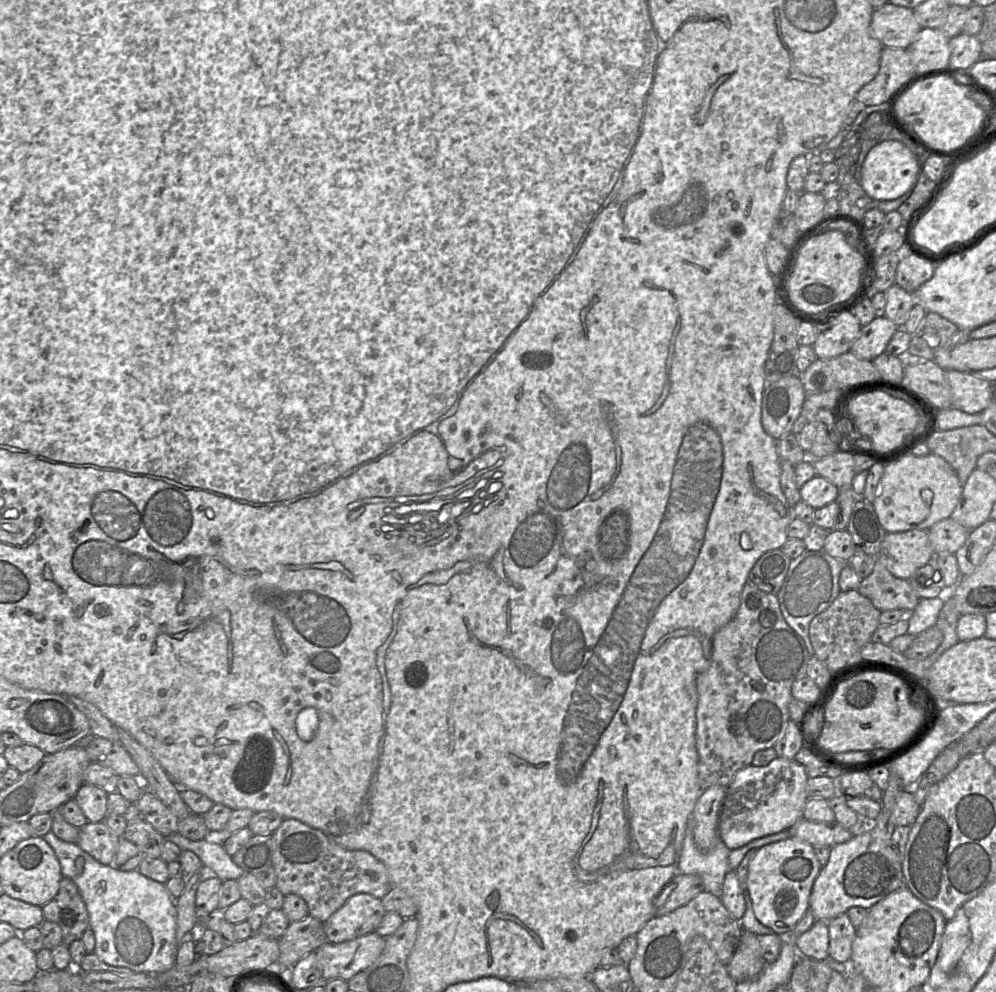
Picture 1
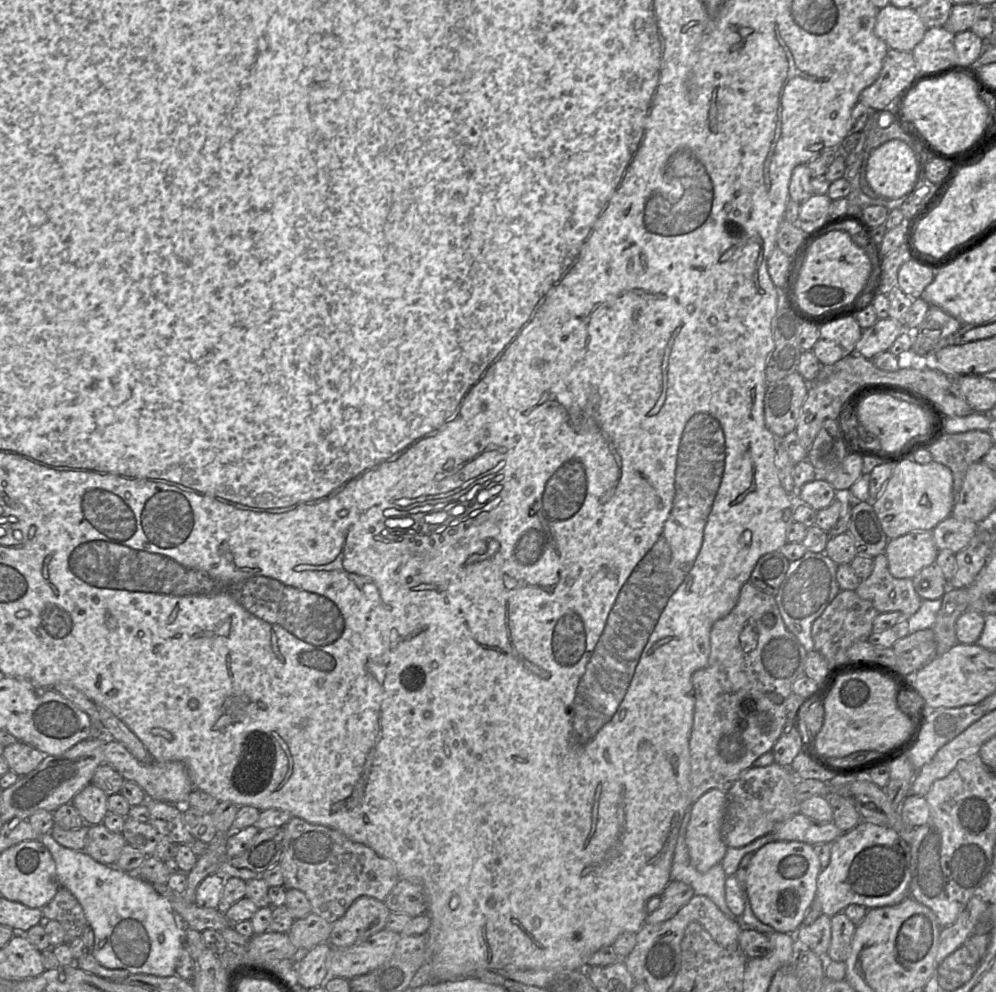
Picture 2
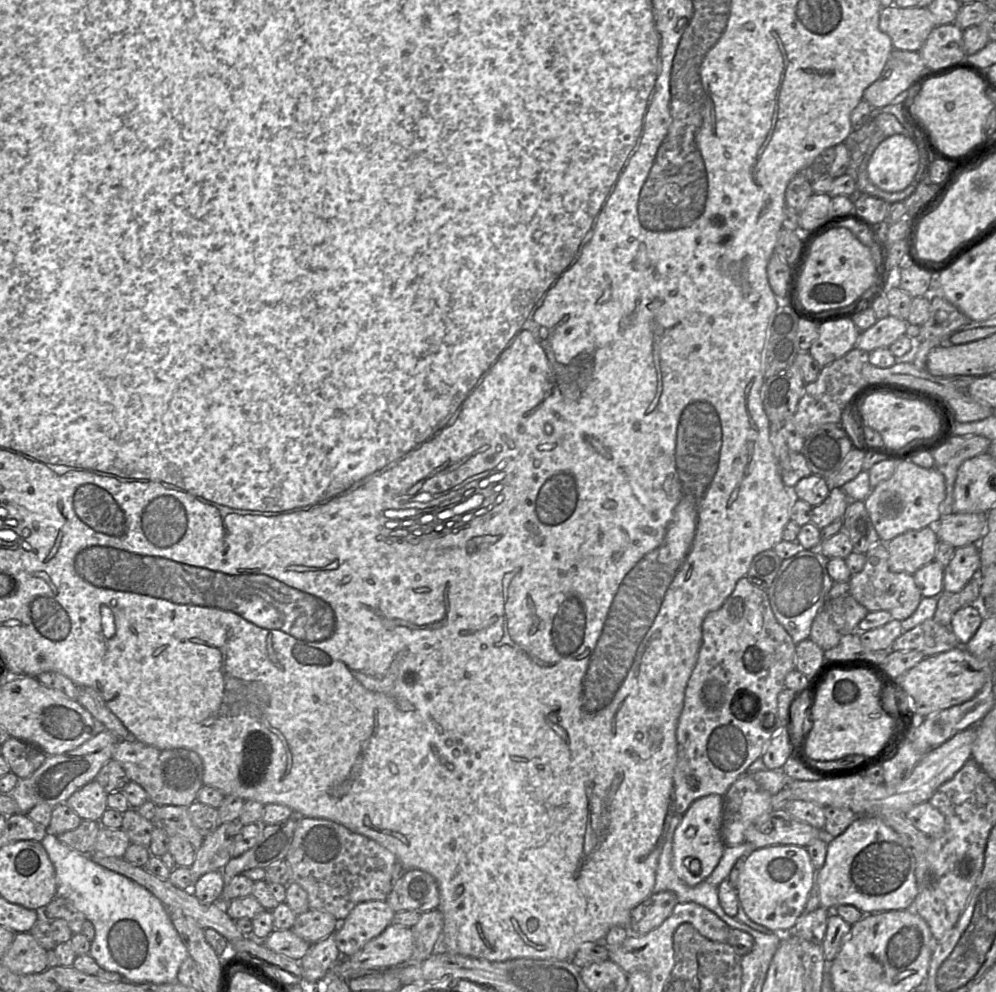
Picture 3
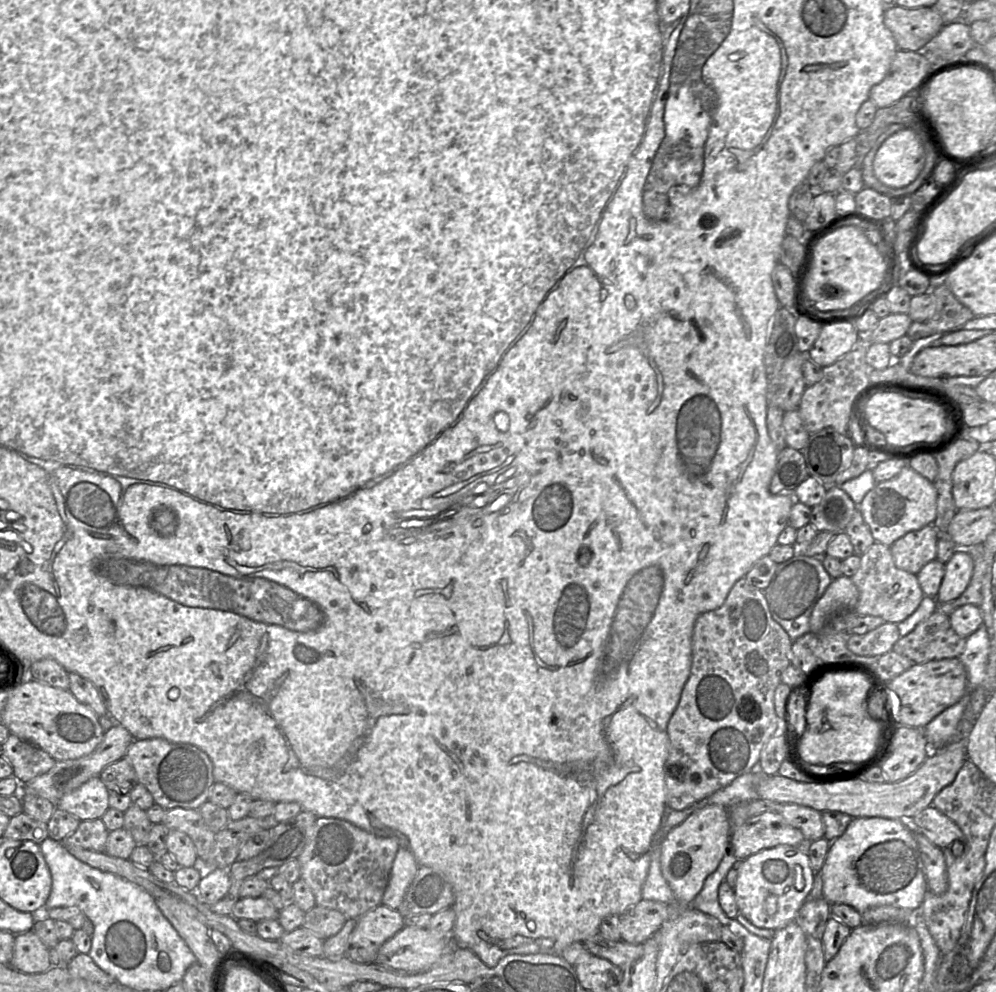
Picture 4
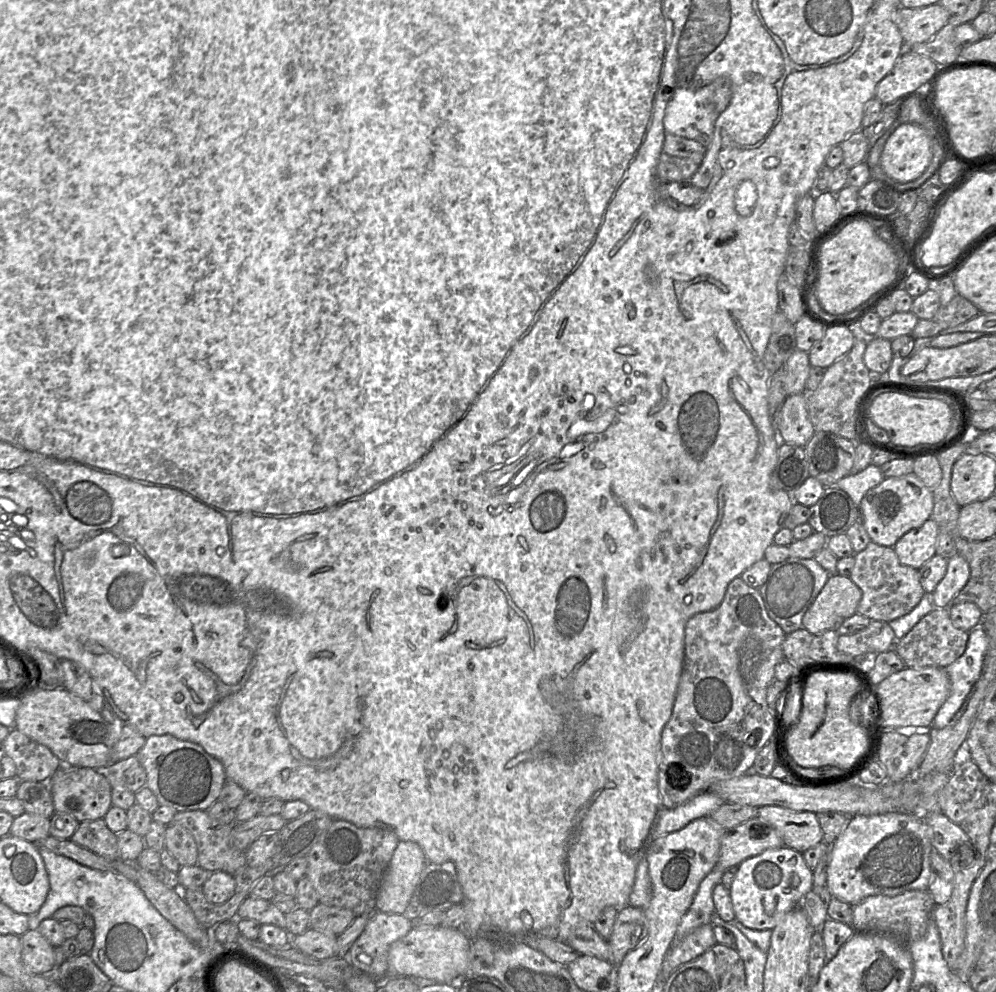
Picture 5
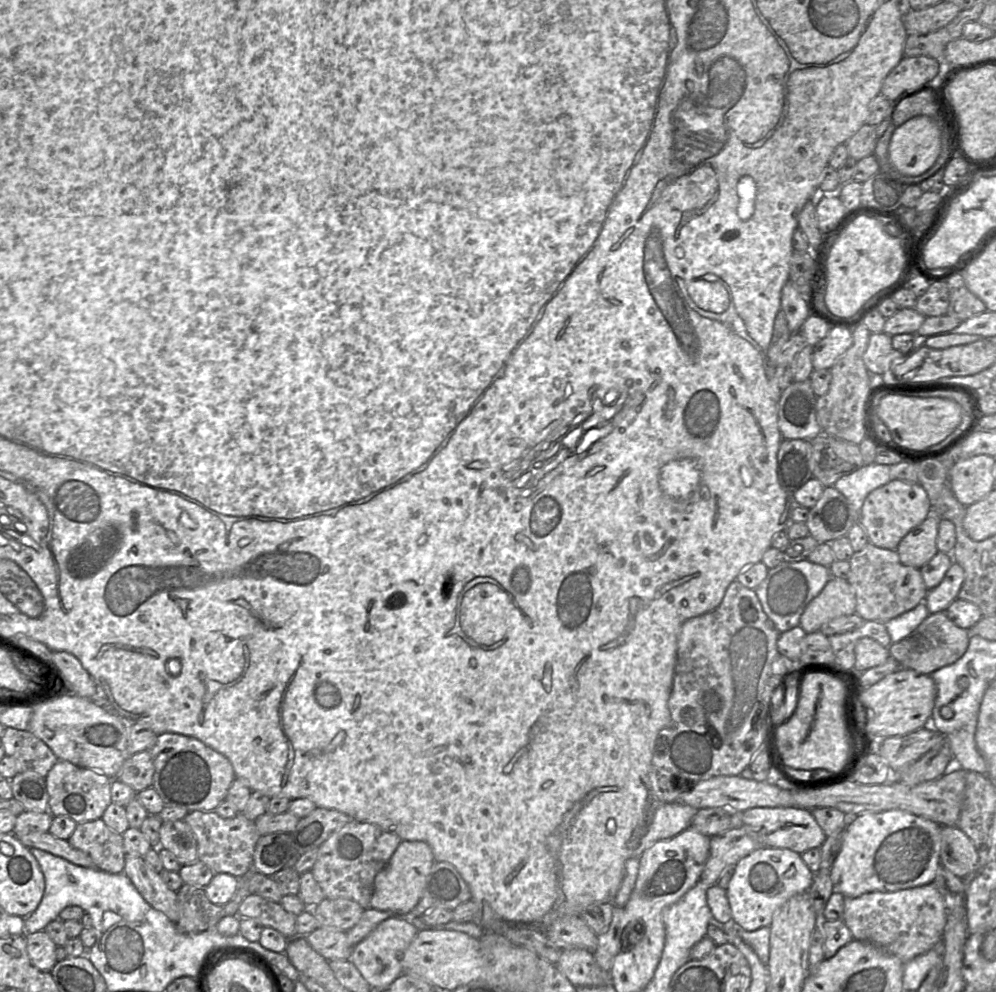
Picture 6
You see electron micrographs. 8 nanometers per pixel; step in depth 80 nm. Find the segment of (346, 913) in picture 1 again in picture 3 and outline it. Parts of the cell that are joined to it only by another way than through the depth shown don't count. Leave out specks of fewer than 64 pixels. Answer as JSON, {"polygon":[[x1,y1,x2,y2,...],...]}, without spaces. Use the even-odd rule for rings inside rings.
{"polygon":[[386,901,357,904,334,932,342,957,350,957,380,935,392,923,395,912]]}

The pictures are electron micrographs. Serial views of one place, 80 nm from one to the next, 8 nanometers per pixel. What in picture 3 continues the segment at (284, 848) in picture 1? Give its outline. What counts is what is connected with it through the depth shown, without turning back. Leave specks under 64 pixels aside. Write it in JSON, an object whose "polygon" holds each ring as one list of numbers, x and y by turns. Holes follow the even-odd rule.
{"polygon":[[299,817,285,861,291,869,291,882,299,884,307,892,310,908,330,913,338,921,343,921,361,902,385,901,393,888,395,855,376,841,327,819]]}

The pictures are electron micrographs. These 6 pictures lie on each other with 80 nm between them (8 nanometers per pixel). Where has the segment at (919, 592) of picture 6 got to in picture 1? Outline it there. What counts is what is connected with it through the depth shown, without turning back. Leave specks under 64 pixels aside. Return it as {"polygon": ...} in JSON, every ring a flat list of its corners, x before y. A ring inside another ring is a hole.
{"polygon":[[876,557,872,573,861,580,857,591,870,599,881,612,887,610,912,612,920,601,908,579,892,575,879,557]]}

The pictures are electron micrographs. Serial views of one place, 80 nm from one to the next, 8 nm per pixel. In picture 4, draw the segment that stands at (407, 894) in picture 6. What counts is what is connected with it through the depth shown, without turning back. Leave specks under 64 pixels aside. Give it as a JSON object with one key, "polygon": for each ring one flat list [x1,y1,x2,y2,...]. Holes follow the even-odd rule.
{"polygon":[[400,846,393,860,389,881,385,888,381,904,397,910,412,883,419,864,413,854]]}

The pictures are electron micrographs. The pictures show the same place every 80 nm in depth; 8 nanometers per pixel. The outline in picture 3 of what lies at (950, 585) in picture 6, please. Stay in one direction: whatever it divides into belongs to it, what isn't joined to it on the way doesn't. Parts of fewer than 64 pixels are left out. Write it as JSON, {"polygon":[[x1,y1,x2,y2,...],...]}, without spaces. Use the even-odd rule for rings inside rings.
{"polygon":[[978,544,956,548,953,558,944,569,944,591,957,593,973,579,980,568]]}

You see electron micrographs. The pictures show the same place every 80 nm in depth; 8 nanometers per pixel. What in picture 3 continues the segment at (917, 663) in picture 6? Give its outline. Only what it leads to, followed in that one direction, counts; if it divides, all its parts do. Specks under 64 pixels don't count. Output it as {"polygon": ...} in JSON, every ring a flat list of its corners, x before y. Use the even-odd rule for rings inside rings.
{"polygon":[[934,619,917,625,908,632,904,632,892,643,891,651,922,652,931,657,950,651,961,646,951,627,939,624]]}

